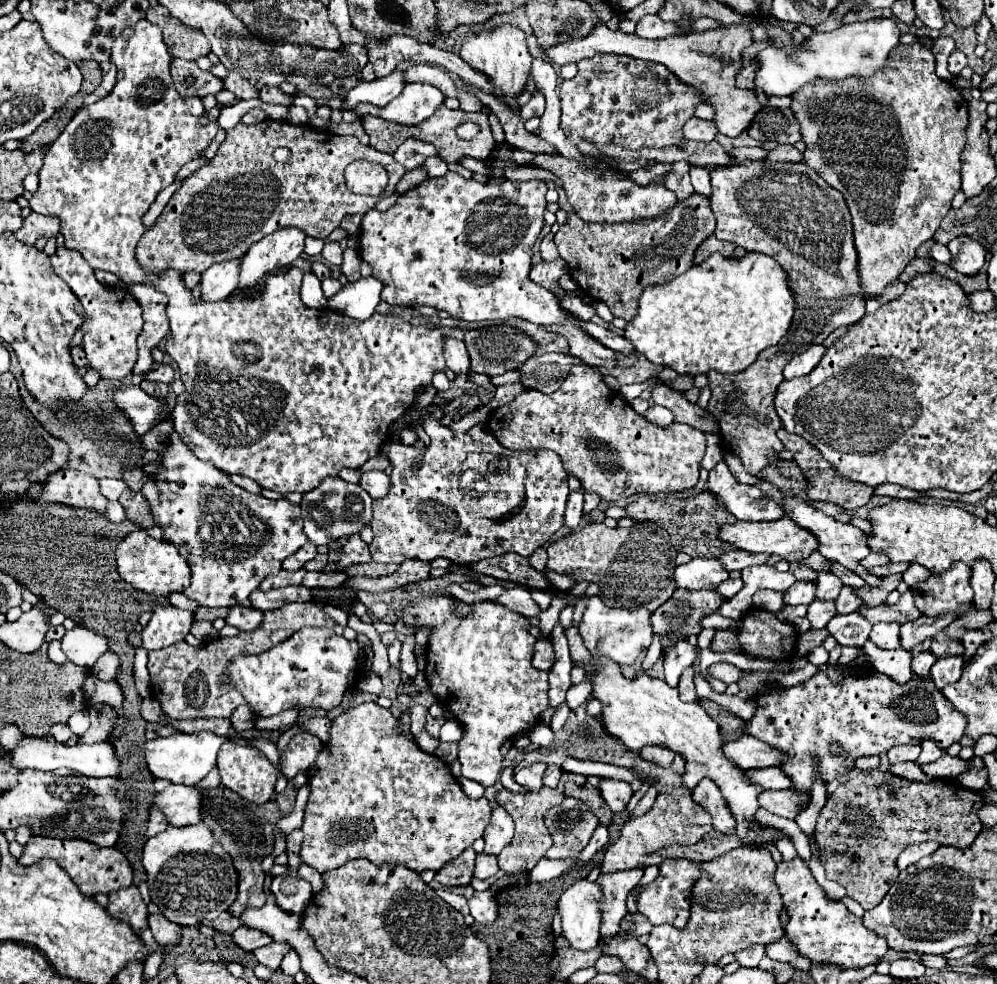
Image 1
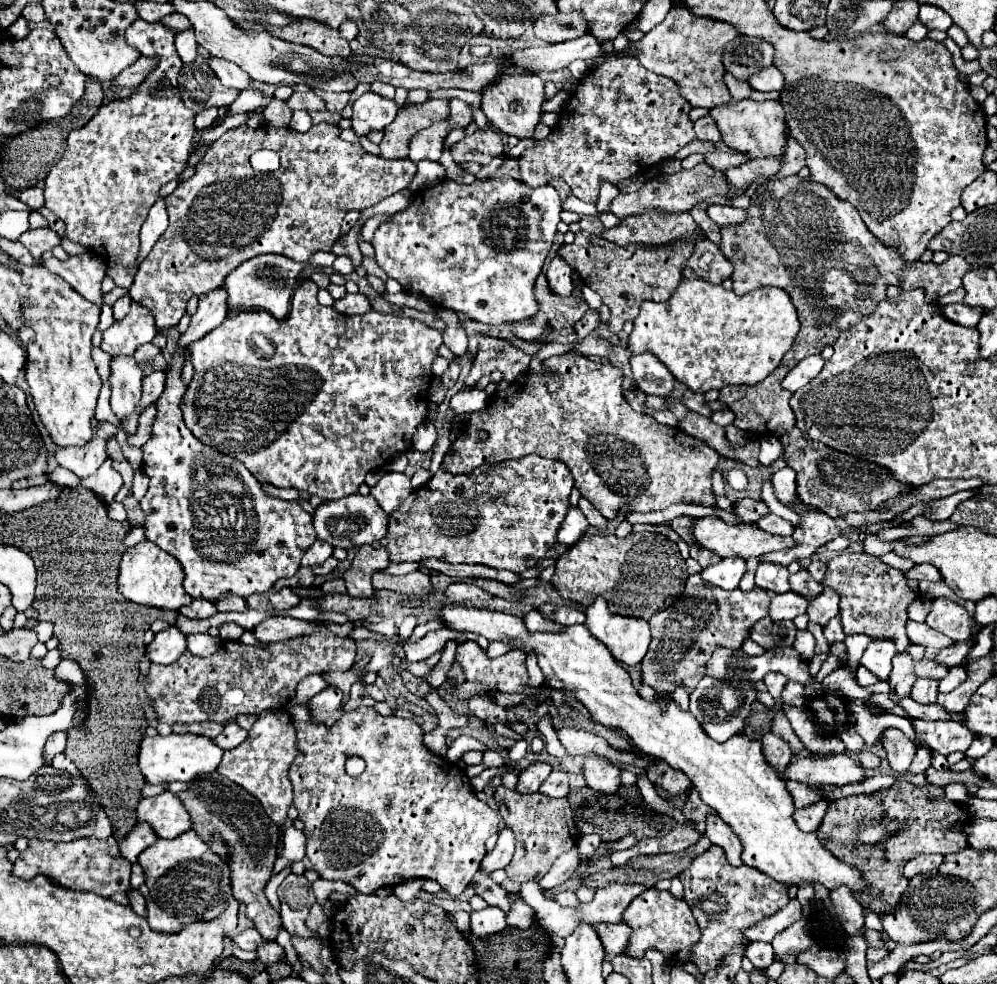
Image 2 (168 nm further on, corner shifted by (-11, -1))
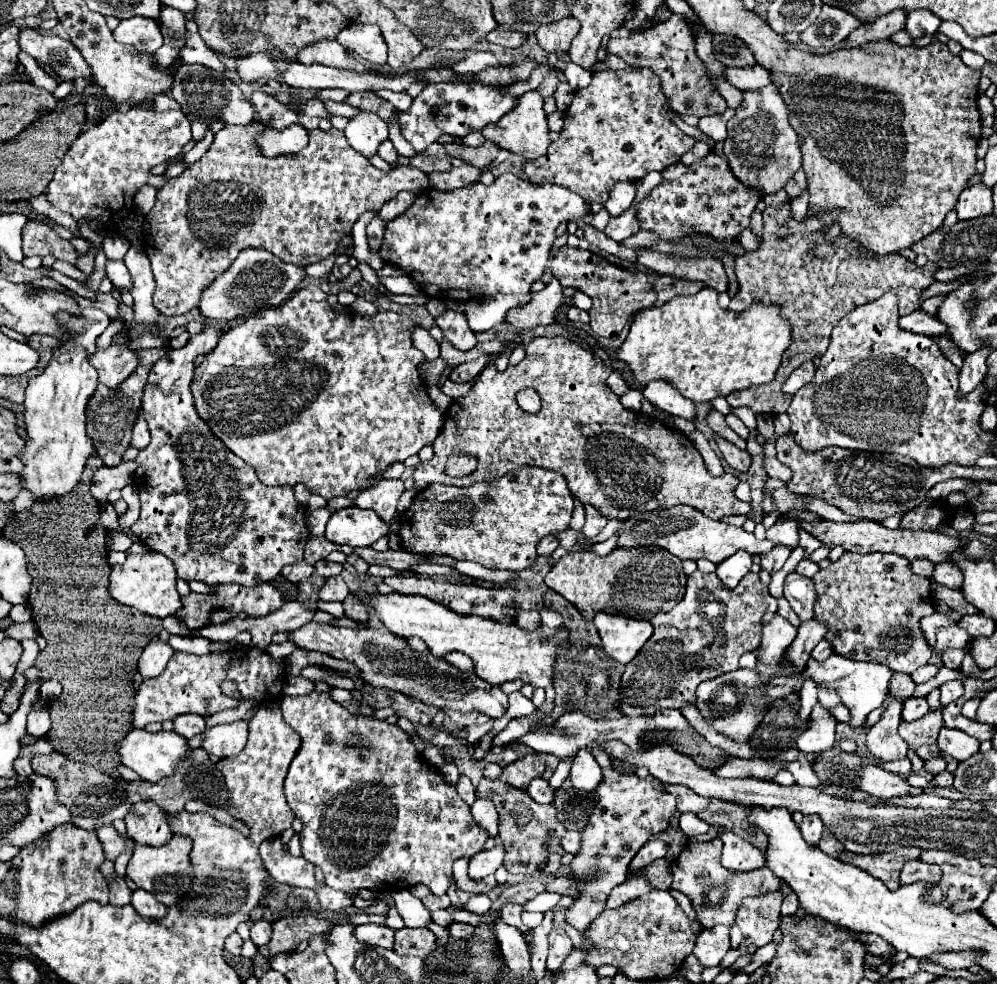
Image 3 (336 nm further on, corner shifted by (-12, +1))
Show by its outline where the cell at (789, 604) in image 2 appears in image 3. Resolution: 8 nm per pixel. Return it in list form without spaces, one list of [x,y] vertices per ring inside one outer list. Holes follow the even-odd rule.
[[[775,612],[773,620],[763,626],[763,634],[761,634],[761,660],[763,660],[763,666],[757,666],[757,672],[761,674],[763,680],[769,680],[769,678],[775,676],[771,666],[781,658],[781,654],[795,640],[795,636],[797,636],[797,630],[779,612]]]

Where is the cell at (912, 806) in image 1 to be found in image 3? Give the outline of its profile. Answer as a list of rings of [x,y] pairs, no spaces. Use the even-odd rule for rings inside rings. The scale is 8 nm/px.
[[[917,846],[899,848],[899,854],[897,852],[887,852],[887,854],[853,854],[853,852],[839,850],[837,858],[845,860],[849,864],[855,864],[859,868],[865,868],[871,876],[875,876],[883,884],[887,884],[889,890],[897,890],[901,886],[899,884],[899,874],[901,874],[903,864],[907,860],[919,858],[921,852],[923,852],[923,848],[917,848]]]

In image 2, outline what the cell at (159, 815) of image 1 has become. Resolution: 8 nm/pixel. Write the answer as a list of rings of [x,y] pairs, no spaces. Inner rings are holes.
[[[136,824],[136,828],[132,828],[132,832],[126,838],[118,840],[118,848],[120,848],[122,858],[126,858],[130,864],[134,864],[138,854],[142,850],[146,850],[148,846],[152,846],[154,842],[156,842],[154,830],[148,824]]]

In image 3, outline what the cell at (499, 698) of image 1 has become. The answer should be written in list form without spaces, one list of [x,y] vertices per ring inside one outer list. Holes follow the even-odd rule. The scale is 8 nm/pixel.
[[[477,796],[477,800],[471,806],[471,812],[473,812],[473,820],[479,826],[483,826],[489,832],[489,836],[497,836],[497,810],[491,800]]]

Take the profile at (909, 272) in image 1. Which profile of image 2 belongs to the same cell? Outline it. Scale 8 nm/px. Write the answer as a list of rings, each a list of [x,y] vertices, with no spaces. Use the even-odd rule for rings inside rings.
[[[794,138],[788,140],[788,154],[784,158],[782,168],[774,176],[774,179],[784,178],[784,180],[768,180],[768,184],[760,186],[760,190],[752,198],[752,206],[748,208],[748,222],[744,222],[744,226],[722,228],[722,244],[720,244],[724,256],[734,264],[732,282],[736,294],[746,294],[760,286],[778,286],[790,294],[790,300],[798,310],[798,320],[800,320],[800,332],[794,340],[794,346],[766,380],[754,386],[726,386],[724,390],[720,390],[720,400],[726,402],[736,414],[734,426],[752,434],[756,434],[756,418],[764,418],[760,420],[764,434],[778,434],[780,430],[788,432],[796,426],[794,412],[788,404],[792,394],[788,390],[780,390],[780,382],[802,358],[810,354],[820,354],[824,346],[834,344],[834,340],[842,330],[846,330],[850,324],[858,322],[860,318],[868,316],[872,308],[886,296],[888,284],[898,286],[902,290],[922,288],[926,294],[926,302],[936,302],[938,296],[958,290],[962,286],[962,276],[968,270],[972,270],[972,266],[960,256],[950,256],[942,264],[934,264],[934,262],[924,264],[920,260],[906,264],[904,258],[894,248],[888,248],[882,242],[878,242],[878,238],[864,226],[858,210],[852,204],[836,198],[832,192],[826,190],[826,186],[792,176],[806,166],[805,150],[800,148],[798,142],[794,142]]]

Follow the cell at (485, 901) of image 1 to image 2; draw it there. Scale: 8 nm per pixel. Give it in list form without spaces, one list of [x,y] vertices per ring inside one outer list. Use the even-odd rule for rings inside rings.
[[[488,906],[484,910],[470,914],[470,932],[474,936],[490,936],[496,932],[502,932],[506,928],[506,916],[502,910],[496,910],[494,906]]]

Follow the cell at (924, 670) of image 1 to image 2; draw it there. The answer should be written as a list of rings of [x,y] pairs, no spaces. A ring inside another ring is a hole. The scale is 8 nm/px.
[[[918,678],[912,686],[912,692],[910,692],[910,698],[918,704],[934,704],[936,702],[936,694],[938,694],[938,682],[936,680],[924,680],[924,678]]]

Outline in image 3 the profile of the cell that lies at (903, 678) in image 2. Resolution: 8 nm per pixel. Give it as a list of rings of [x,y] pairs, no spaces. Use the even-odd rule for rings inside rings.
[[[889,694],[887,702],[889,706],[885,708],[881,720],[867,730],[867,748],[871,750],[873,756],[885,762],[893,762],[893,760],[905,758],[907,754],[907,744],[897,734],[897,726],[901,724],[903,698]]]

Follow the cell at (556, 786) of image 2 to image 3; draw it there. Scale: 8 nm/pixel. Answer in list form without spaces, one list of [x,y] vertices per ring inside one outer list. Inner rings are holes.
[[[543,778],[533,780],[533,782],[529,784],[527,792],[529,792],[529,796],[533,796],[533,800],[539,802],[539,804],[549,804],[549,802],[553,802],[553,796],[555,796],[555,790],[553,790],[553,788],[549,786],[549,782],[543,780]]]

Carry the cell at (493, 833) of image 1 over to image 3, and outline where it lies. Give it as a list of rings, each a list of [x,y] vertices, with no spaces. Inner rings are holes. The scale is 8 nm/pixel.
[[[497,844],[491,850],[483,850],[483,852],[475,854],[469,862],[469,876],[473,880],[481,880],[481,878],[493,874],[503,864],[503,858],[505,858],[505,848],[501,844]]]

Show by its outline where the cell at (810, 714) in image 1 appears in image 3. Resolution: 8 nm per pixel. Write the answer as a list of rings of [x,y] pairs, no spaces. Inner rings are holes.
[[[947,726],[941,728],[937,742],[939,742],[941,752],[953,756],[957,762],[963,762],[963,760],[971,758],[975,752],[979,752],[977,738],[961,732],[961,730],[955,730],[955,728],[947,728]]]

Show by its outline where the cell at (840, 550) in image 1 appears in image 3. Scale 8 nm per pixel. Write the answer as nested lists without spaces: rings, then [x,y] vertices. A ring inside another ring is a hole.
[[[765,458],[763,466],[769,476],[775,476],[775,478],[783,480],[785,484],[791,480],[791,468],[785,468],[785,464],[781,464],[777,458]]]

